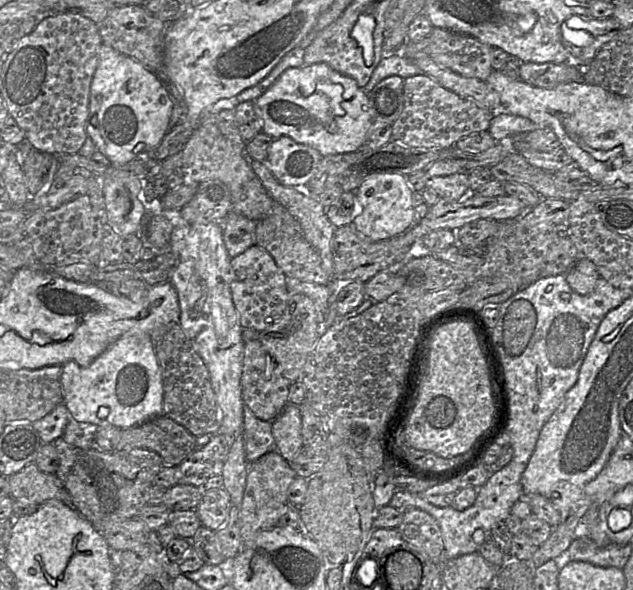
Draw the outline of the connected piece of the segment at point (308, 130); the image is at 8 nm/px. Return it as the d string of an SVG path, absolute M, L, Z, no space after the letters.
M327 63L288 68L254 102L264 133L274 139L290 137L315 148L323 157L359 150L373 120L369 93Z

